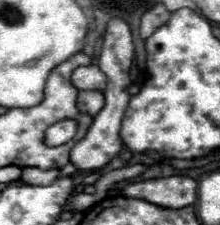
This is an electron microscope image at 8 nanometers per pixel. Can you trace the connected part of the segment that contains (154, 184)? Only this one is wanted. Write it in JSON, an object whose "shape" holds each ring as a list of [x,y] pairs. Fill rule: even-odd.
{"shape":[[[173,175],[165,179],[147,179],[147,181],[133,181],[127,183],[123,189],[125,197],[133,199],[147,199],[159,207],[183,209],[193,205],[197,199],[197,181],[183,175]]]}

